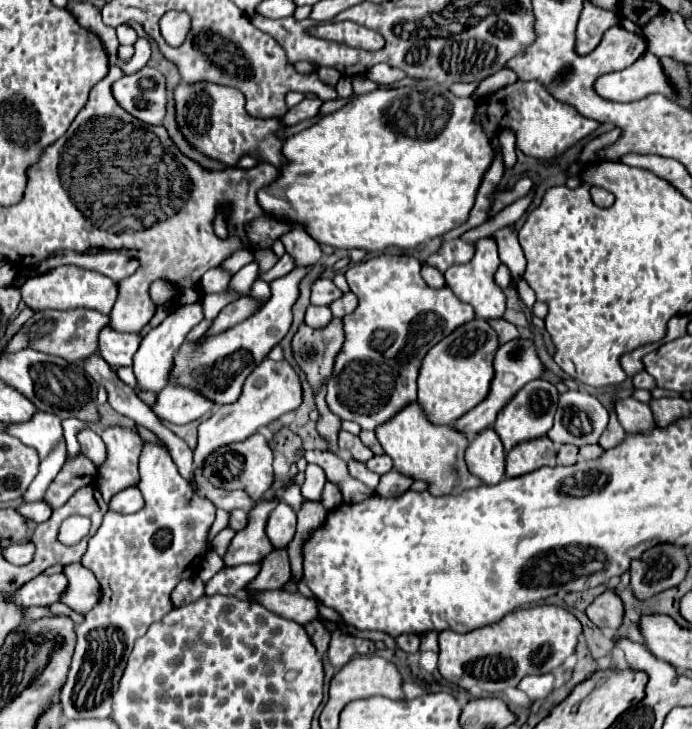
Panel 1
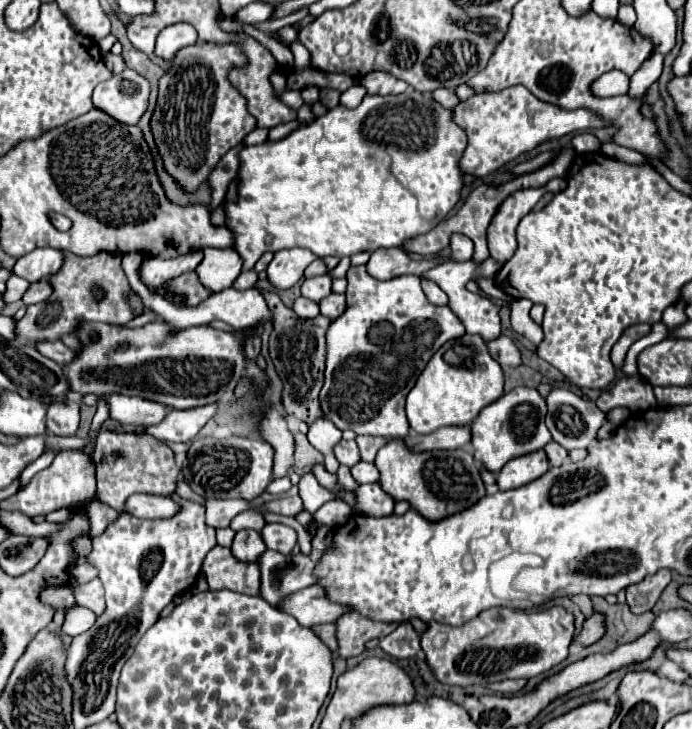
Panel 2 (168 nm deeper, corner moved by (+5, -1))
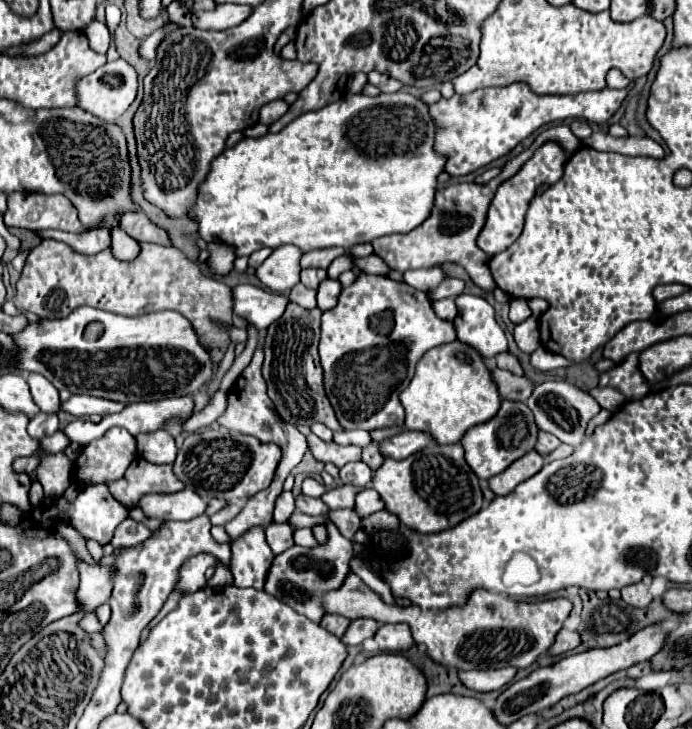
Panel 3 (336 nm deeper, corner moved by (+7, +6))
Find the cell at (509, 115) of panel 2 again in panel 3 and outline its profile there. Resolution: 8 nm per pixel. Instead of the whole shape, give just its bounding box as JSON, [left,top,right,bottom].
[429,83,629,177]

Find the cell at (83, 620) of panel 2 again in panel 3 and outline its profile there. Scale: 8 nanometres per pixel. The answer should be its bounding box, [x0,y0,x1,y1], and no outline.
[81,613,103,633]

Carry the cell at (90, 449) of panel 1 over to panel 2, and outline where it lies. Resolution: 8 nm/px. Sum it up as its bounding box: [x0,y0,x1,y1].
[47,392,82,436]

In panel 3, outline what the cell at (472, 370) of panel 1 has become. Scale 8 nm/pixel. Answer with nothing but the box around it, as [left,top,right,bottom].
[399,341,501,445]

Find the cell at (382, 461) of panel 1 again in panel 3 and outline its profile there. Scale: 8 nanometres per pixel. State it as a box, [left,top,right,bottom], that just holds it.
[339,461,371,487]

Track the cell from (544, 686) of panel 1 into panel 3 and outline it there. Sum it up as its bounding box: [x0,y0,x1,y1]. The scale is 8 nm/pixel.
[459,667,515,693]

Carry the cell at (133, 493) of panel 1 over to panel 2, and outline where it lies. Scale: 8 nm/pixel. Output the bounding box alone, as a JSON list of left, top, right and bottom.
[125,494,175,518]

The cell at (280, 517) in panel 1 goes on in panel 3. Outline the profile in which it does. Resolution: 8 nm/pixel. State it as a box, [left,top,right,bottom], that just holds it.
[265,523,293,555]

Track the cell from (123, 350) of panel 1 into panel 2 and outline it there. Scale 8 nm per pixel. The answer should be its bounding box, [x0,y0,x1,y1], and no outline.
[139,252,203,294]

